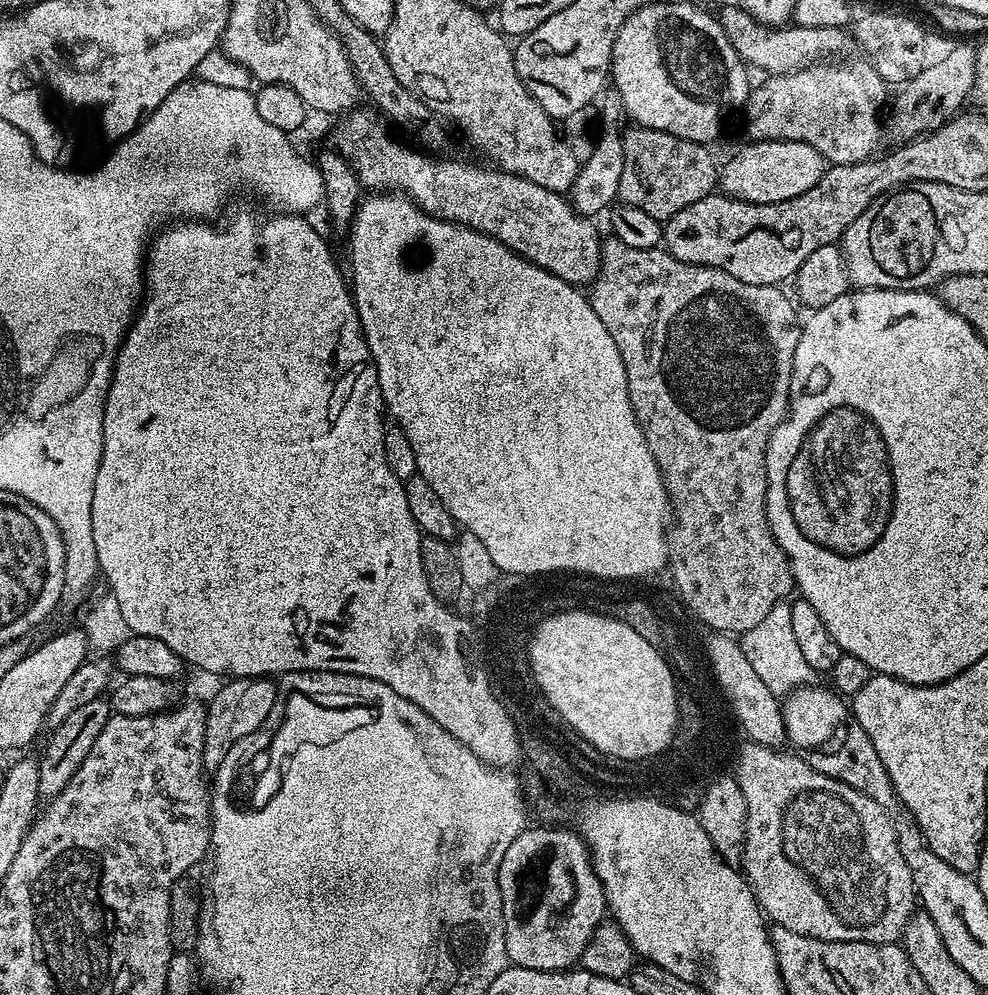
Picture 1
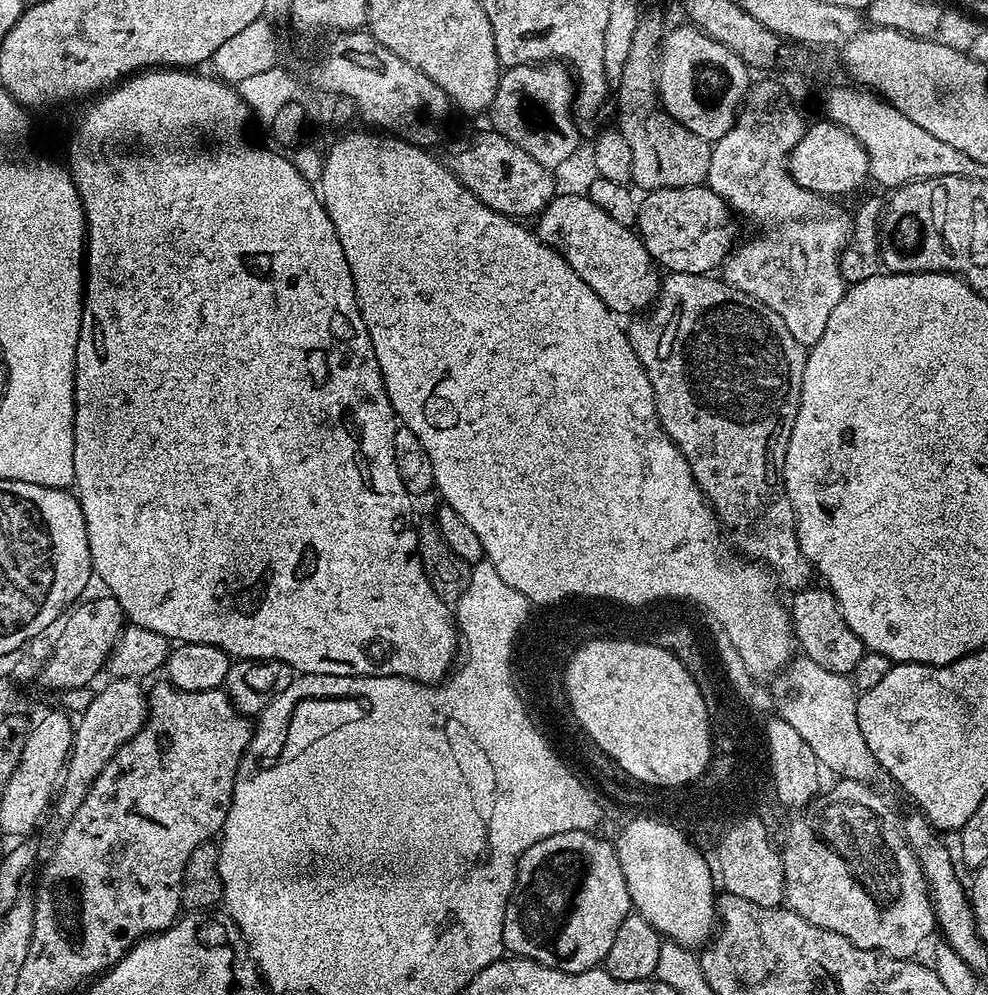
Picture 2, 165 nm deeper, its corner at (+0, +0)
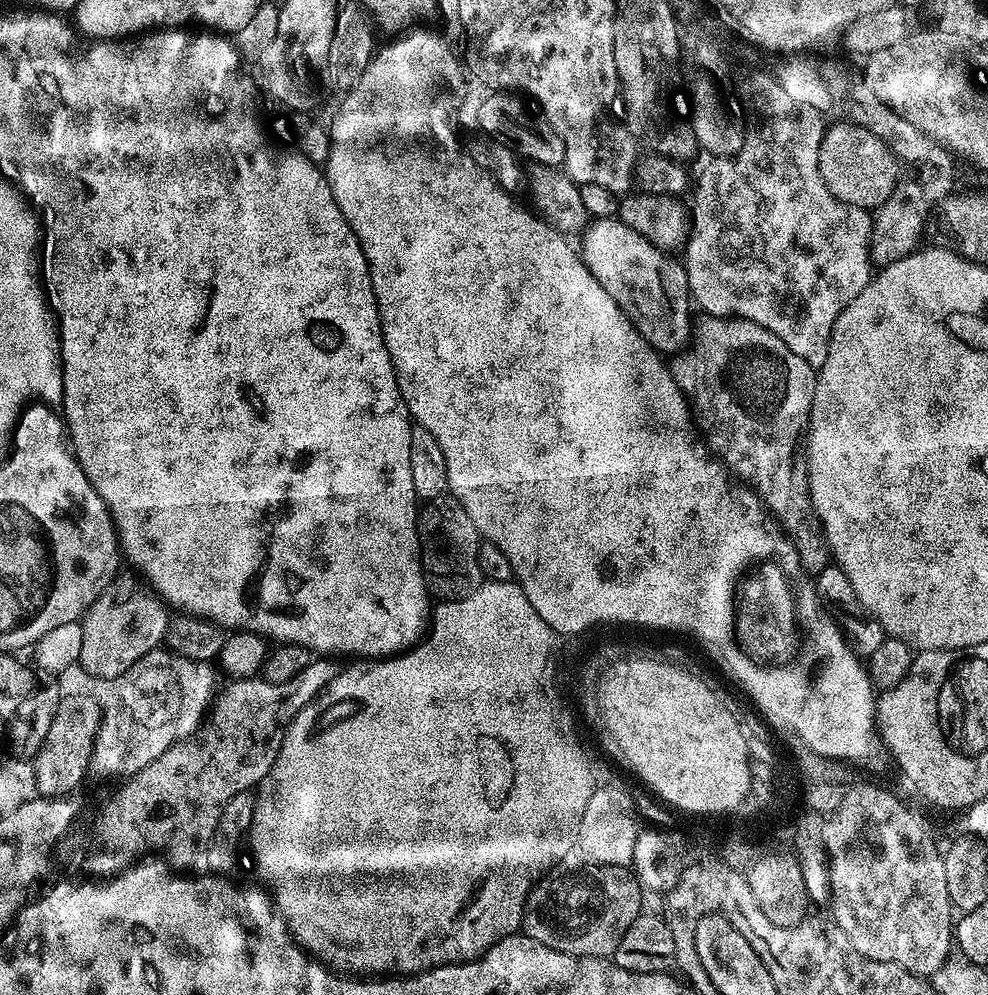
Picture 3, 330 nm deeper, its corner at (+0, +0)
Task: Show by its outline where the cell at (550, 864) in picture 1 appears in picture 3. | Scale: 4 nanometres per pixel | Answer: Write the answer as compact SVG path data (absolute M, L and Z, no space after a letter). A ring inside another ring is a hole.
M584 862L577 872L568 872L565 876L556 876L553 880L544 878L533 887L530 899L524 905L522 921L523 935L534 938L534 942L542 942L542 946L550 946L559 952L571 956L603 956L611 957L618 950L618 942L630 930L630 924L640 917L640 892L642 885L627 867Z

